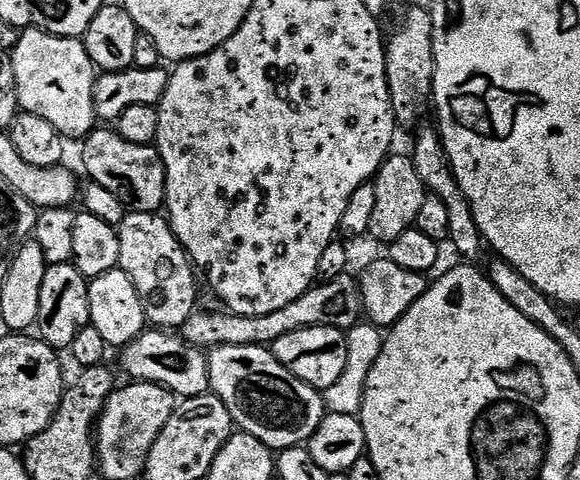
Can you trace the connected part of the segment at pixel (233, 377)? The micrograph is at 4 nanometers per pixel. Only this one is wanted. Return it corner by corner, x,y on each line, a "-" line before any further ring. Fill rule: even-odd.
218,346
208,354
210,390
220,397
230,412
233,423
243,433
262,440
273,452
289,450
291,446
304,446
318,428
326,413
324,395
310,384
298,380
272,354
268,346

